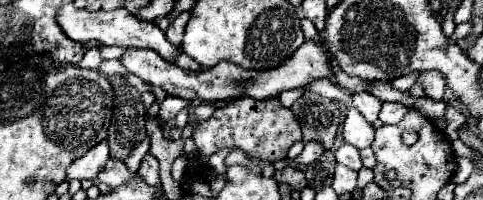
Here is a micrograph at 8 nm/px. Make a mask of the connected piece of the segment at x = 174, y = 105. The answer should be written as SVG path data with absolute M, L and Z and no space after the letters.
M167 97L165 101L163 101L163 105L161 105L161 113L159 113L159 117L163 119L163 121L169 121L169 119L173 119L181 109L185 109L185 107L189 107L191 105L191 101L187 101L187 99L179 99L179 97Z

